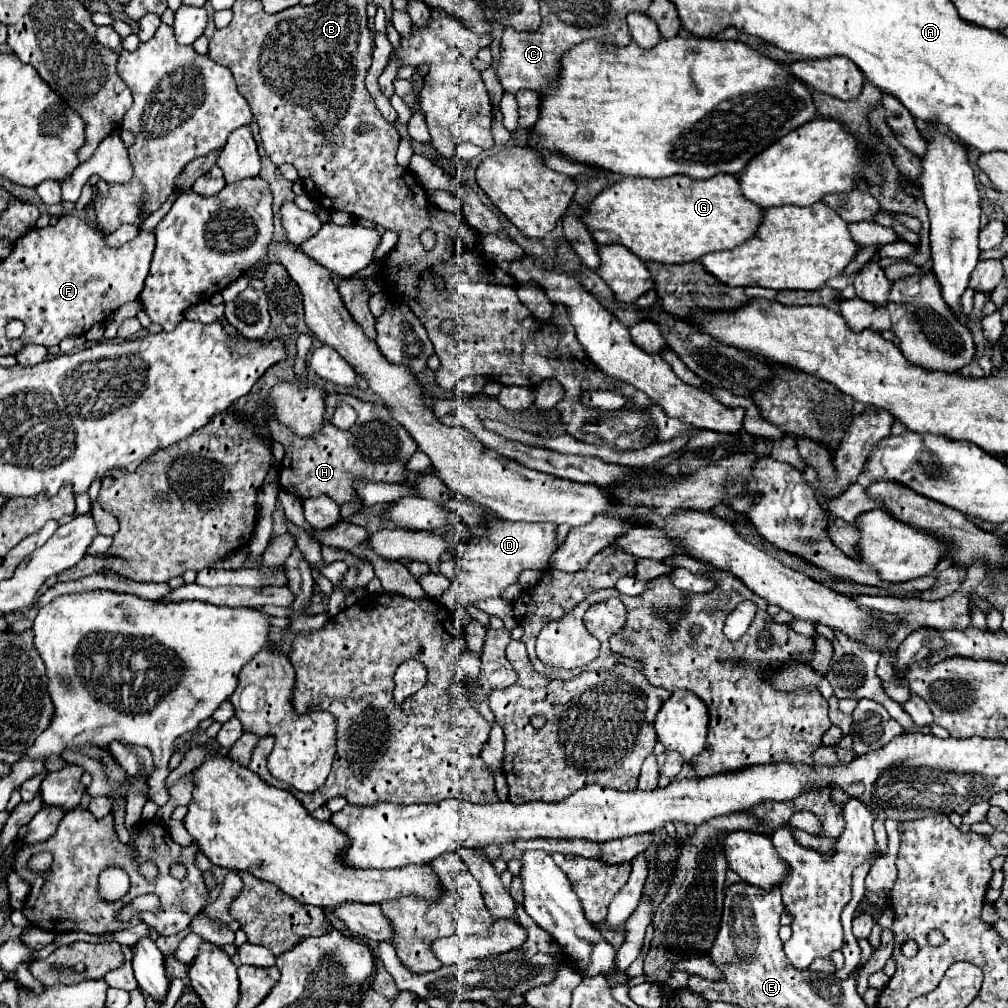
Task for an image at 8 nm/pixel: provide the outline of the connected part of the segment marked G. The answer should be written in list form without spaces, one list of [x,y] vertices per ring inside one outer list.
[[[673,175],[667,179],[623,177],[619,183],[607,187],[603,195],[591,203],[583,215],[593,239],[603,245],[619,243],[633,251],[641,261],[657,263],[687,263],[715,251],[735,249],[743,245],[763,223],[763,209],[743,197],[735,175],[715,175],[711,179],[691,179],[685,175]]]

